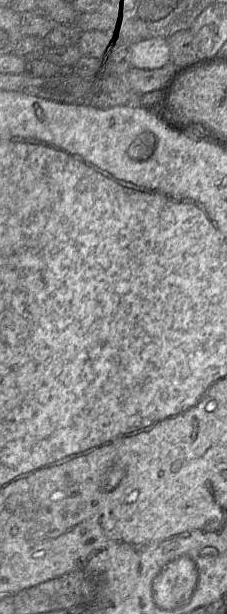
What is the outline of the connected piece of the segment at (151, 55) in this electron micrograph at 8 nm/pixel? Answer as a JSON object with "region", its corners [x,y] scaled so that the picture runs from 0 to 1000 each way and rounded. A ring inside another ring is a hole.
{"region":[[[674,62],[621,68],[568,80],[577,111],[692,114],[753,103],[749,78],[736,64]]]}

